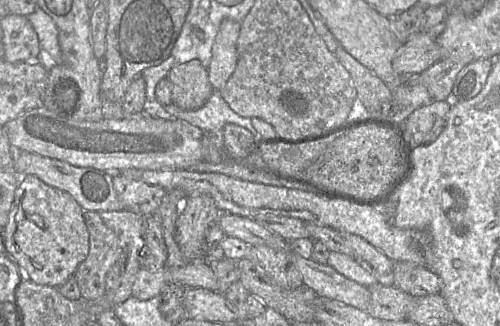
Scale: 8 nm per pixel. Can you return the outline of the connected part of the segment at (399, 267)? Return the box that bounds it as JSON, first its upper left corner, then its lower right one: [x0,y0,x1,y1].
[394,262,440,298]

